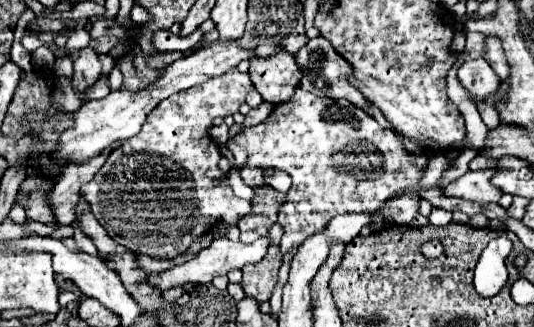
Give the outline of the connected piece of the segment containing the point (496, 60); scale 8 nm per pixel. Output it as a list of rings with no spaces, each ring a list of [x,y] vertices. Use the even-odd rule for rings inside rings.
[[[488,37],[488,39],[486,39],[486,55],[484,55],[484,59],[486,59],[486,61],[490,63],[490,67],[496,71],[500,83],[504,83],[504,79],[506,79],[508,73],[510,73],[510,65],[508,65],[506,55],[502,53],[502,45],[500,45],[500,41],[498,41],[496,37]]]

